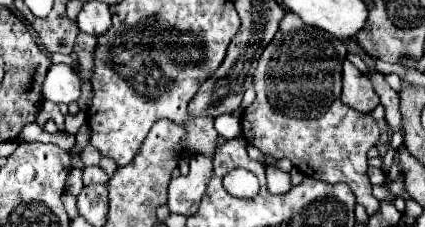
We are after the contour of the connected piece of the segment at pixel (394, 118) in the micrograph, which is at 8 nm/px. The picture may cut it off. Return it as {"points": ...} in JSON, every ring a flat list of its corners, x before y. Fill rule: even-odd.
{"points":[[377,70,371,72,369,80,375,86,375,92,381,98,381,104,385,106,385,120,391,128,391,132,403,132,403,124,401,124,401,114,399,114,399,94,389,88,389,84,385,82,385,76,381,76]]}

